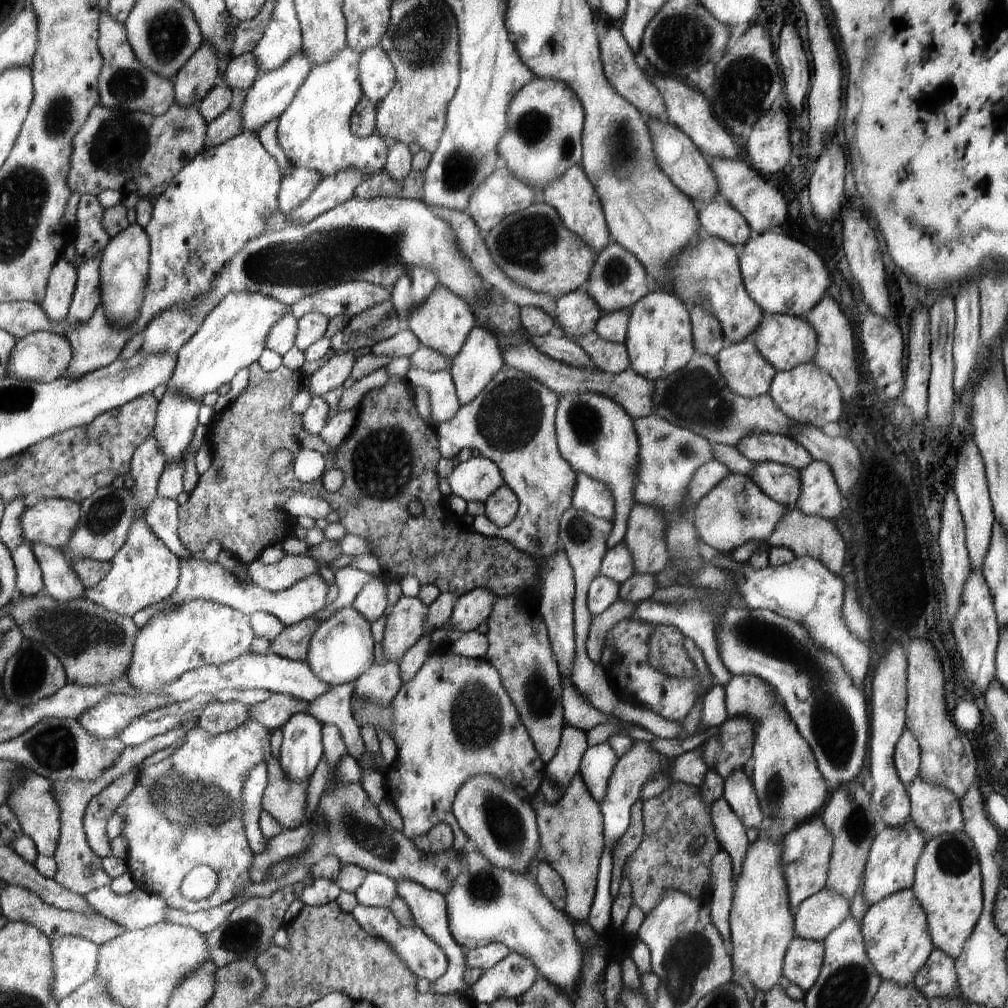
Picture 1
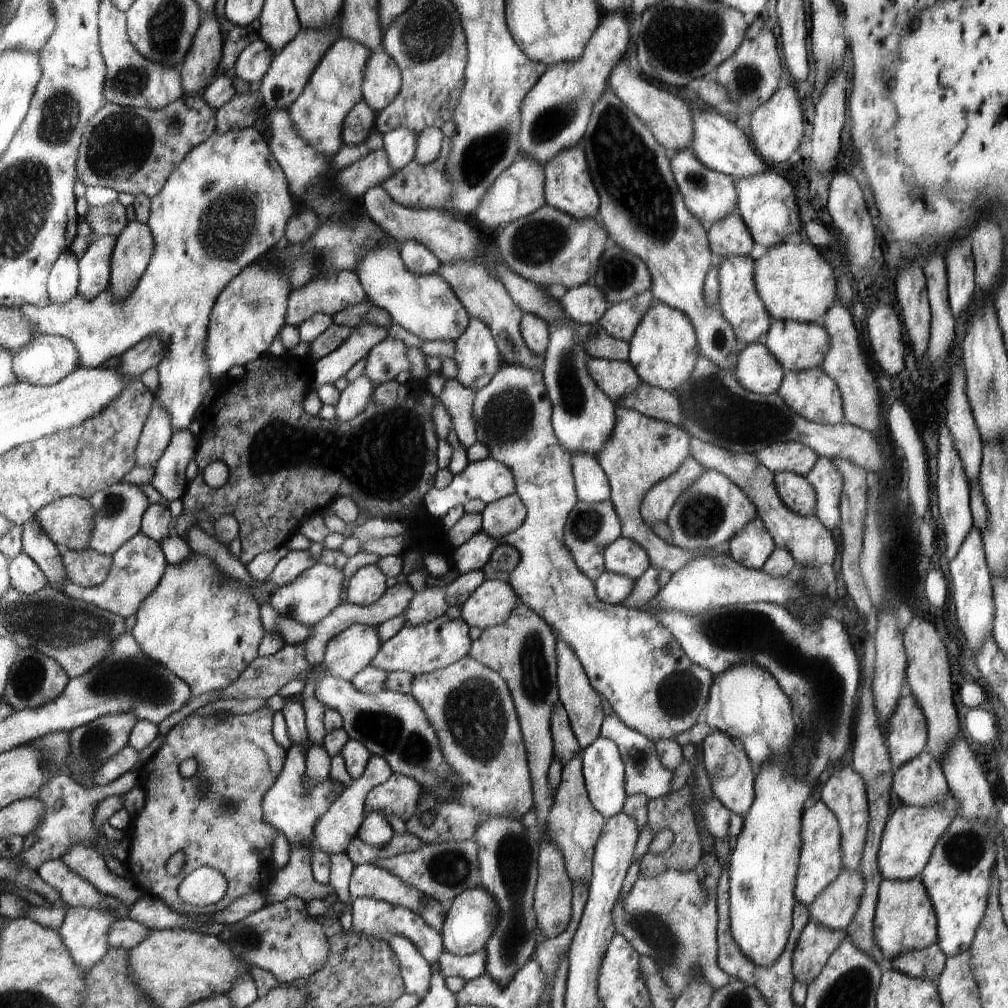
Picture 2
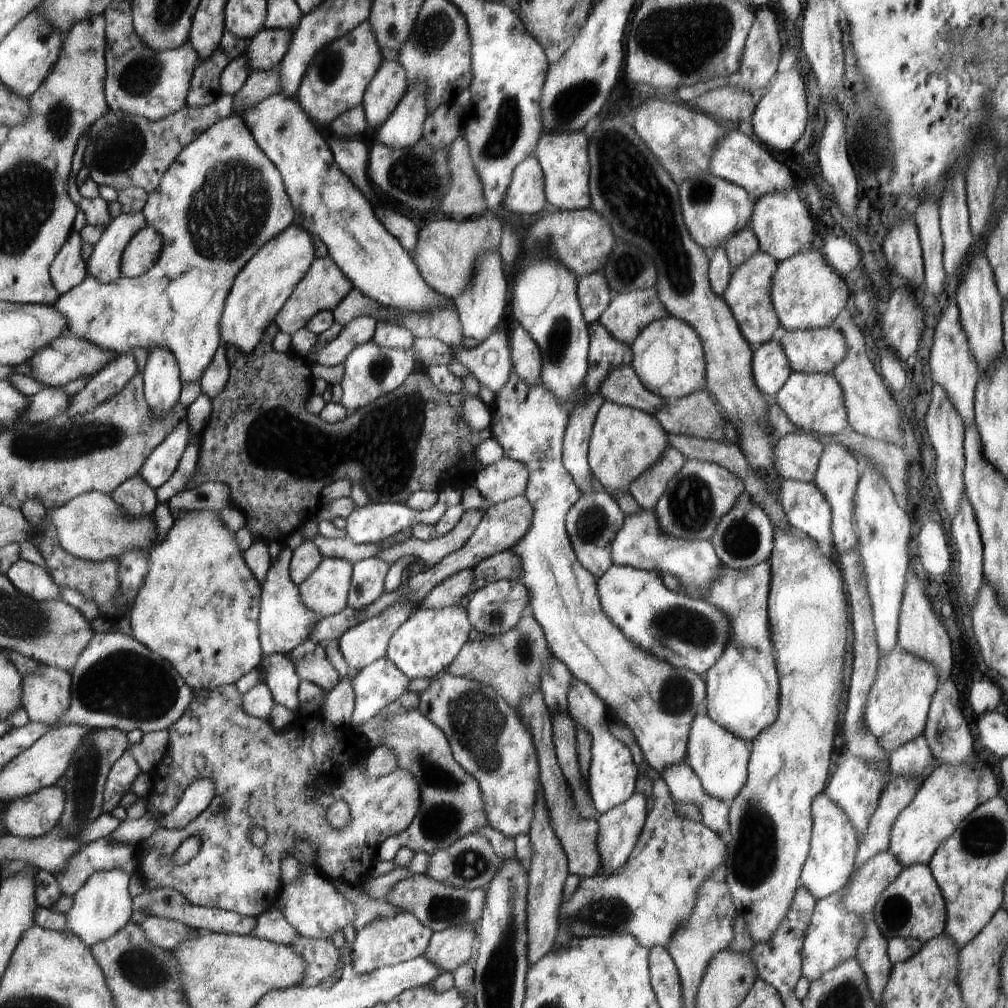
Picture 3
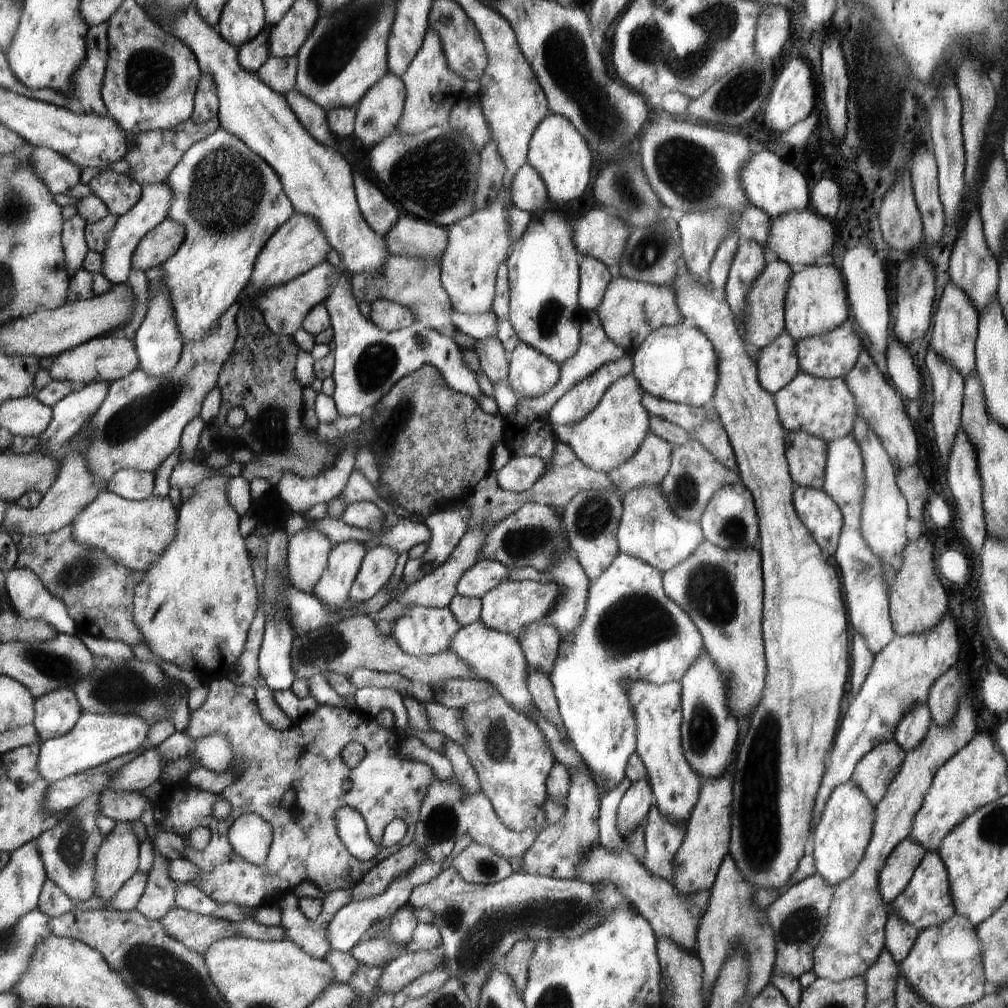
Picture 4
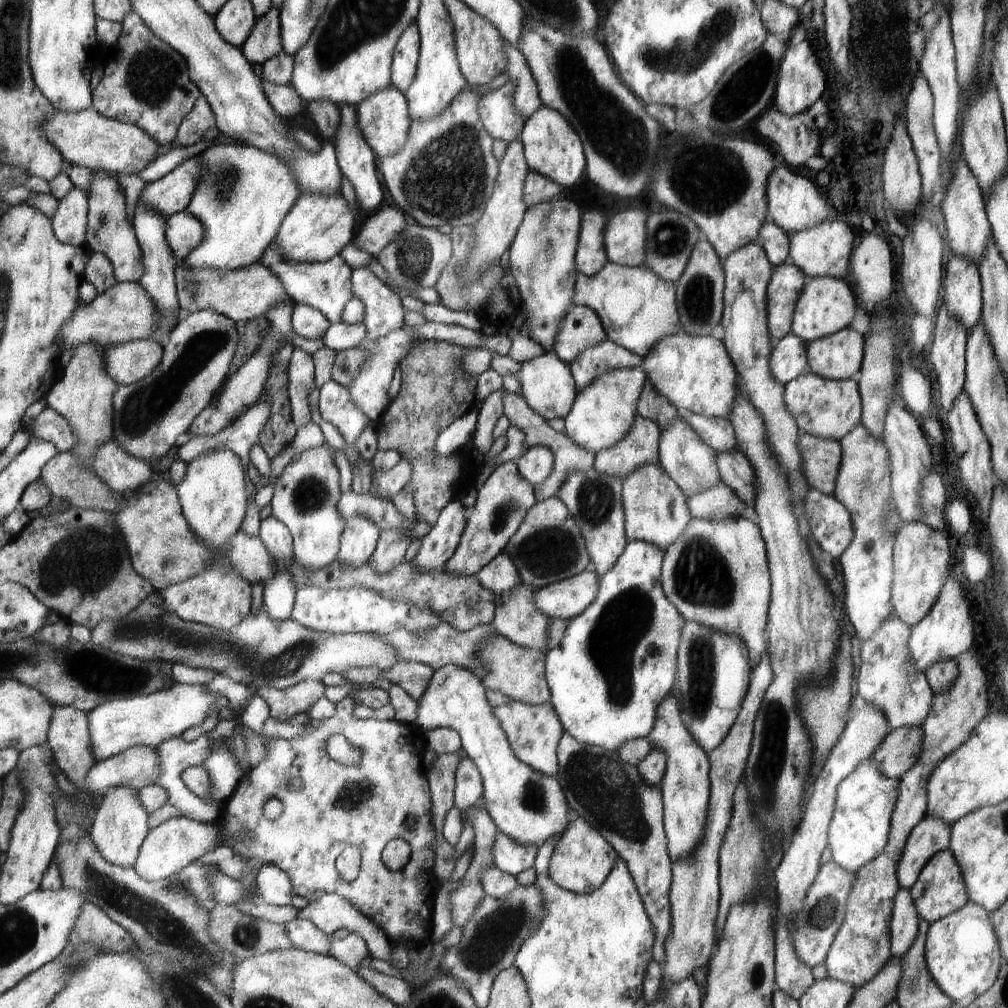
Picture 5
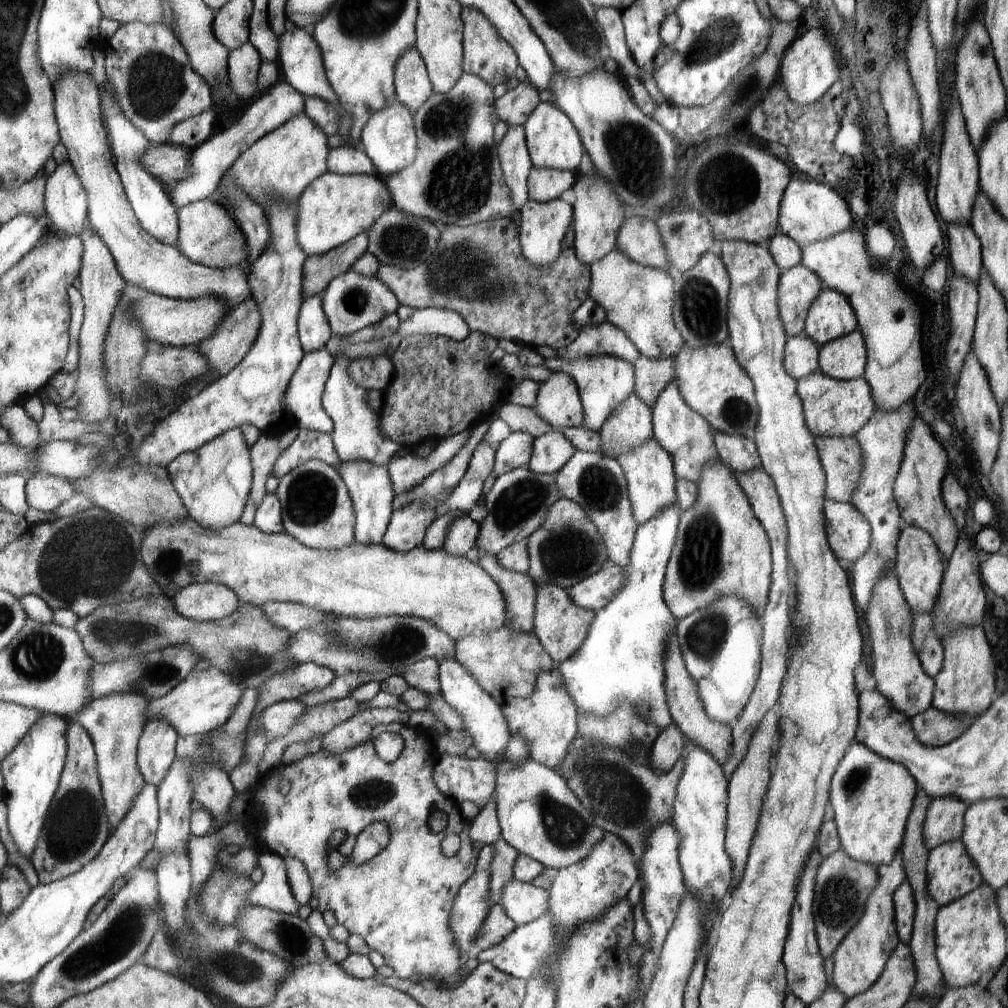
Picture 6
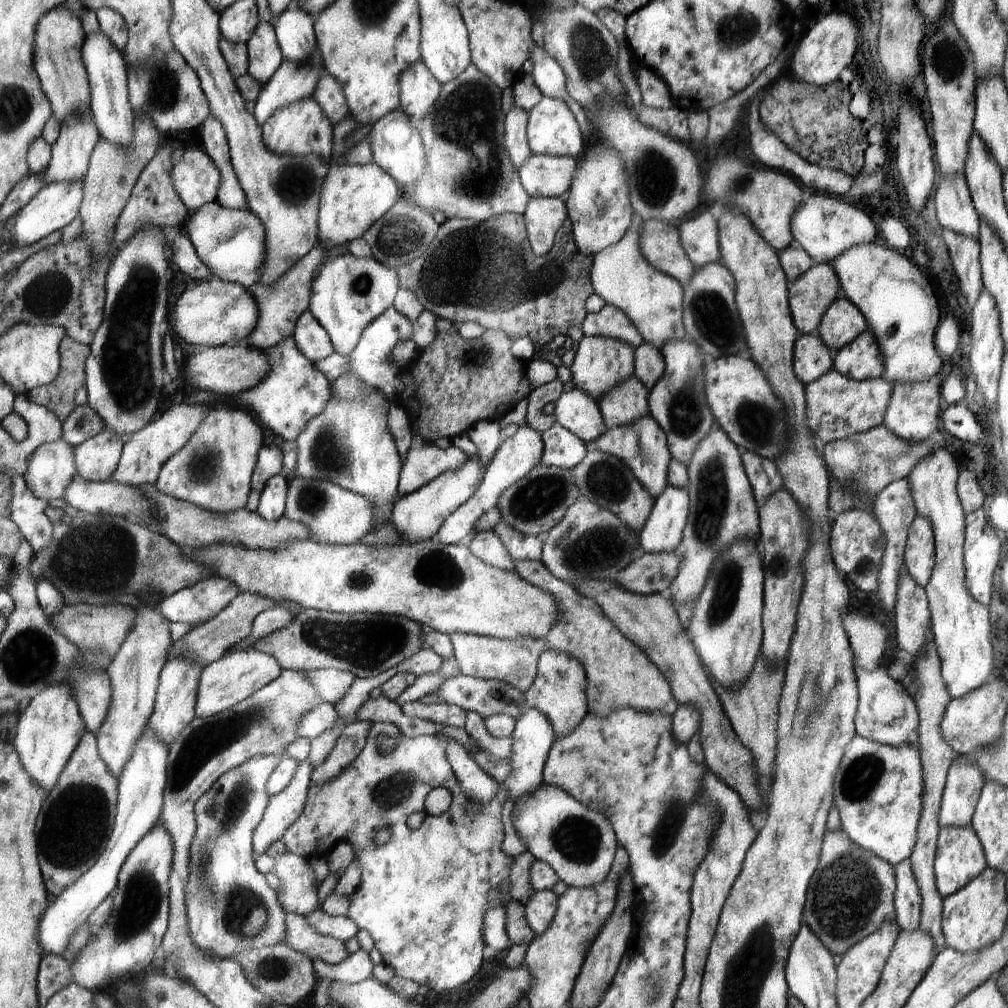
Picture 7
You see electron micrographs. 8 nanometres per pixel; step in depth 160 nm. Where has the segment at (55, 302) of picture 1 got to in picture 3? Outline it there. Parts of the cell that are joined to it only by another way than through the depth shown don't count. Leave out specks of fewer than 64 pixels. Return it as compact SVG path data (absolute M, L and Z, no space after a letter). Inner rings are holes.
M72 232L51 268L57 291L61 296L82 283L88 275L86 261L83 259L84 245L80 232Z

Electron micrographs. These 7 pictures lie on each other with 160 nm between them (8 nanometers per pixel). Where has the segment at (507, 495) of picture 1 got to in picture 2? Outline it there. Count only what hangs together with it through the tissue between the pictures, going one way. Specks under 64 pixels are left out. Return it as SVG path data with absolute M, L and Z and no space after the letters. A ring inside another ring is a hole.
M518 495L488 503L481 512L481 530L492 538L510 535L526 518L526 507Z

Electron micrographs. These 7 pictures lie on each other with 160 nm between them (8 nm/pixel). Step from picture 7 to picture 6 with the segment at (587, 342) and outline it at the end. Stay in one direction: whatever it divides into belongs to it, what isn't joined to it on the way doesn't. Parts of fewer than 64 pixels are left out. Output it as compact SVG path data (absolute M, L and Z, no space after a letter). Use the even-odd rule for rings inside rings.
M597 354L561 359L546 359L546 368L553 372L566 373L578 386L585 412L585 426L599 429L607 416L635 392L635 367L624 357L609 354Z

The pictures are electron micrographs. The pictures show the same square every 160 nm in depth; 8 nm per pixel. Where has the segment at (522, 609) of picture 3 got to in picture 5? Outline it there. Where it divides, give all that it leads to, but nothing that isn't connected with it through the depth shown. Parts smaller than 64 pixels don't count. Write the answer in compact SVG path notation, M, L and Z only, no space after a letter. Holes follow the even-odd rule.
M589 567L580 574L534 589L534 602L538 612L549 619L569 620L582 614L598 592L599 576Z

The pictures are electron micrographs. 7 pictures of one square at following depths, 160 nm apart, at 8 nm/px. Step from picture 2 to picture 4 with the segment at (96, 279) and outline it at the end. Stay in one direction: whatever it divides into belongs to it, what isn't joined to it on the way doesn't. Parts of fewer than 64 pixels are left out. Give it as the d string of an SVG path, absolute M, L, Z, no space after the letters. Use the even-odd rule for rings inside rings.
M154 182L148 186L142 186L142 194L140 200L136 202L133 208L126 212L123 216L118 217L116 220L116 227L112 236L108 238L106 250L101 253L102 255L102 274L111 282L112 285L126 284L131 269L131 259L138 242L146 232L161 224L168 217L168 210L170 210L170 202L172 202L172 188L168 186L168 182Z

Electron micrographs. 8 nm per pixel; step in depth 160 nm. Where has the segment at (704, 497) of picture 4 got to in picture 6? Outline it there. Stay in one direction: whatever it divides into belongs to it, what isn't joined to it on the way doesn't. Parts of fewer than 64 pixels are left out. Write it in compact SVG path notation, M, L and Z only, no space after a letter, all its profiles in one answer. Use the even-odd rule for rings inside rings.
M676 380L659 396L654 403L654 438L667 450L674 460L675 475L688 482L699 481L703 466L710 459L717 458L717 449L713 440L713 430L708 420L689 406Z

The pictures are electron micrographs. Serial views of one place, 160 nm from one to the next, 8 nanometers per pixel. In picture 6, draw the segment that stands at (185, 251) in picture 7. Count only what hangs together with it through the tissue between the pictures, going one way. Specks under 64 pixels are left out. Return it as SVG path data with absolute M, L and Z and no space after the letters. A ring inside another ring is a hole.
M105 79L101 90L101 103L103 104L104 128L108 129L108 138L112 143L112 152L115 152L116 168L119 169L120 180L123 180L124 190L128 200L131 201L135 215L141 224L158 241L171 246L178 246L179 242L179 219L178 210L172 204L168 191L158 183L141 163L143 155L155 146L151 140L138 128L126 115L121 107L113 84Z

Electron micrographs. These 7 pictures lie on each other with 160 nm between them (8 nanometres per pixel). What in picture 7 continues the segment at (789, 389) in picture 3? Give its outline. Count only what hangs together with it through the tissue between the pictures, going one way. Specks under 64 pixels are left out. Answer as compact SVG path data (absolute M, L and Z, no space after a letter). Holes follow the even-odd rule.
M836 369L827 372L826 375L814 383L806 385L807 390L807 410L805 420L812 434L821 436L825 441L835 441L838 439L847 439L858 435L864 431L870 431L871 428L880 426L888 412L889 405L894 396L894 384L886 378L858 380L847 377L839 373Z

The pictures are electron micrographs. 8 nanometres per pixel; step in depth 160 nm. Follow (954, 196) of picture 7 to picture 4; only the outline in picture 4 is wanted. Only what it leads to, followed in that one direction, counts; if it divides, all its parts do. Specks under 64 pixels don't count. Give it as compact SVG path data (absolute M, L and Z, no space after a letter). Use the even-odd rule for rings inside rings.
M952 281L945 285L938 310L933 315L932 338L930 349L936 354L947 358L962 374L963 377L975 368L975 342L979 325L979 310L972 299L957 287Z

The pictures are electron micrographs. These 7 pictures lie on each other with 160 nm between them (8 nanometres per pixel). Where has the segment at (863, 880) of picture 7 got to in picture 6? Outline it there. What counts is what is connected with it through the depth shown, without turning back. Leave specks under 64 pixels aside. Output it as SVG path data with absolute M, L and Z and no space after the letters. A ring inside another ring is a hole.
M840 847L819 862L814 886L812 911L817 940L821 955L830 957L865 914L867 900L879 886L879 872L875 865L854 860Z

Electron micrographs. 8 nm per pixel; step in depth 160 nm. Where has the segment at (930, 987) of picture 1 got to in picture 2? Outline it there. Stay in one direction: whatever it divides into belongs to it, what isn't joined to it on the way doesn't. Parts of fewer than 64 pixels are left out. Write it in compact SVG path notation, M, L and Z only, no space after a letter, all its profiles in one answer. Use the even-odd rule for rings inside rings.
M938 942L923 949L901 952L891 962L887 961L889 966L898 972L908 973L913 977L928 977L928 980L937 980L946 962L947 956L939 947Z

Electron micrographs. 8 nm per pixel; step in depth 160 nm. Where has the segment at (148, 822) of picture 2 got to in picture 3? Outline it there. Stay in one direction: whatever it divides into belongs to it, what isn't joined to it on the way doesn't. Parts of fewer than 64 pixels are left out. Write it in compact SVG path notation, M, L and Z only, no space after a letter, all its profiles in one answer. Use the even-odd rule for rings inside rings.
M231 684L228 686L218 687L209 691L204 698L193 697L191 699L191 706L187 708L186 714L178 719L174 724L171 724L167 728L169 734L169 747L165 752L165 756L158 764L151 770L149 775L150 787L147 810L148 817L165 817L174 811L178 806L186 787L191 785L200 779L210 779L215 786L214 798L210 801L209 807L203 813L200 813L192 822L189 822L184 828L171 829L170 827L158 827L152 836L144 839L139 845L139 851L137 852L138 858L138 871L146 880L148 889L155 889L158 887L168 887L182 893L192 904L208 907L213 909L222 909L225 911L234 911L235 913L246 915L249 917L258 918L263 914L264 910L270 910L270 906L276 904L276 898L278 898L278 890L280 890L280 862L294 857L296 849L301 843L308 843L311 847L311 861L320 869L320 872L330 879L335 881L344 881L350 885L360 885L364 883L367 878L371 877L372 866L378 859L378 848L383 840L388 837L395 837L396 835L407 830L414 822L415 816L419 812L420 803L422 803L422 789L420 782L416 780L416 776L413 776L411 772L406 769L396 767L392 772L379 776L378 778L369 778L368 772L366 772L366 760L368 756L374 752L374 746L369 743L368 739L365 739L364 735L360 735L355 726L348 724L337 725L331 720L328 720L327 716L324 716L324 711L319 710L316 714L304 714L301 717L298 716L292 727L284 730L276 730L270 721L261 718L251 717L243 709L243 695L237 691L236 685ZM337 800L346 801L351 810L351 822L349 825L341 831L334 830L334 827L328 822L327 810ZM255 826L261 826L267 832L267 839L263 847L254 846L250 840L248 840L248 831ZM196 837L201 842L200 852L186 864L177 865L173 863L172 857L176 849L186 838Z

